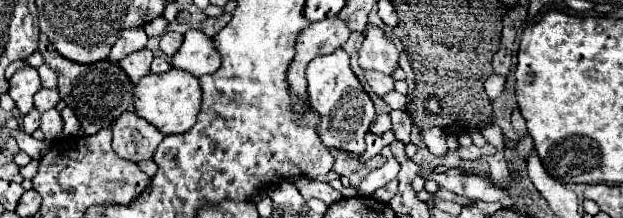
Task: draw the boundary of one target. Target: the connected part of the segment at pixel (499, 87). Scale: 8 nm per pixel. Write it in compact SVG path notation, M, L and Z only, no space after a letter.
M490 74L486 78L484 88L486 88L486 94L490 96L490 100L496 100L500 96L500 92L504 90L504 82L506 82L506 78L500 74Z

